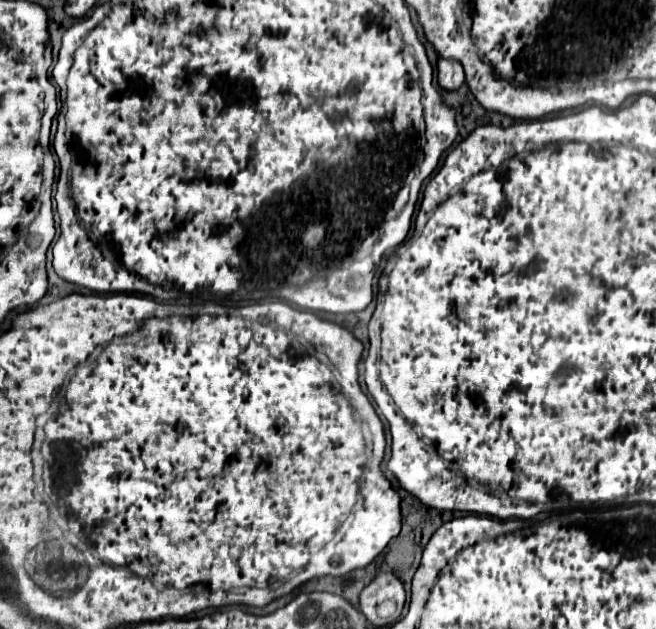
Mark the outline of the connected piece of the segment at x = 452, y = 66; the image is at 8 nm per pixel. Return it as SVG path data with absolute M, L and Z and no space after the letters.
M440 59L438 61L438 83L442 89L454 91L464 83L464 69L460 65L460 61L454 59Z

